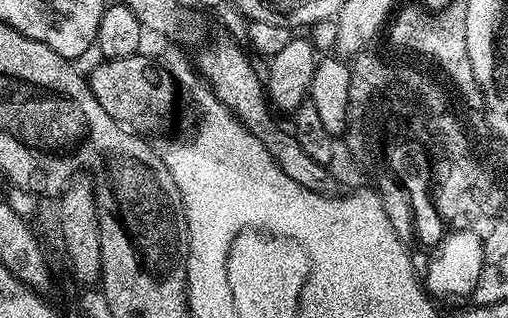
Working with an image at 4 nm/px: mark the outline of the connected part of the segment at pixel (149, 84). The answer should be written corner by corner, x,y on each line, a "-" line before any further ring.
140,53
120,59
103,59
92,69
91,75
89,71
91,92
97,101
101,101
101,109
105,109
105,113
109,113
109,117
118,123
139,133
157,130
170,117
177,92
177,84
166,66
159,64
158,67
145,55

